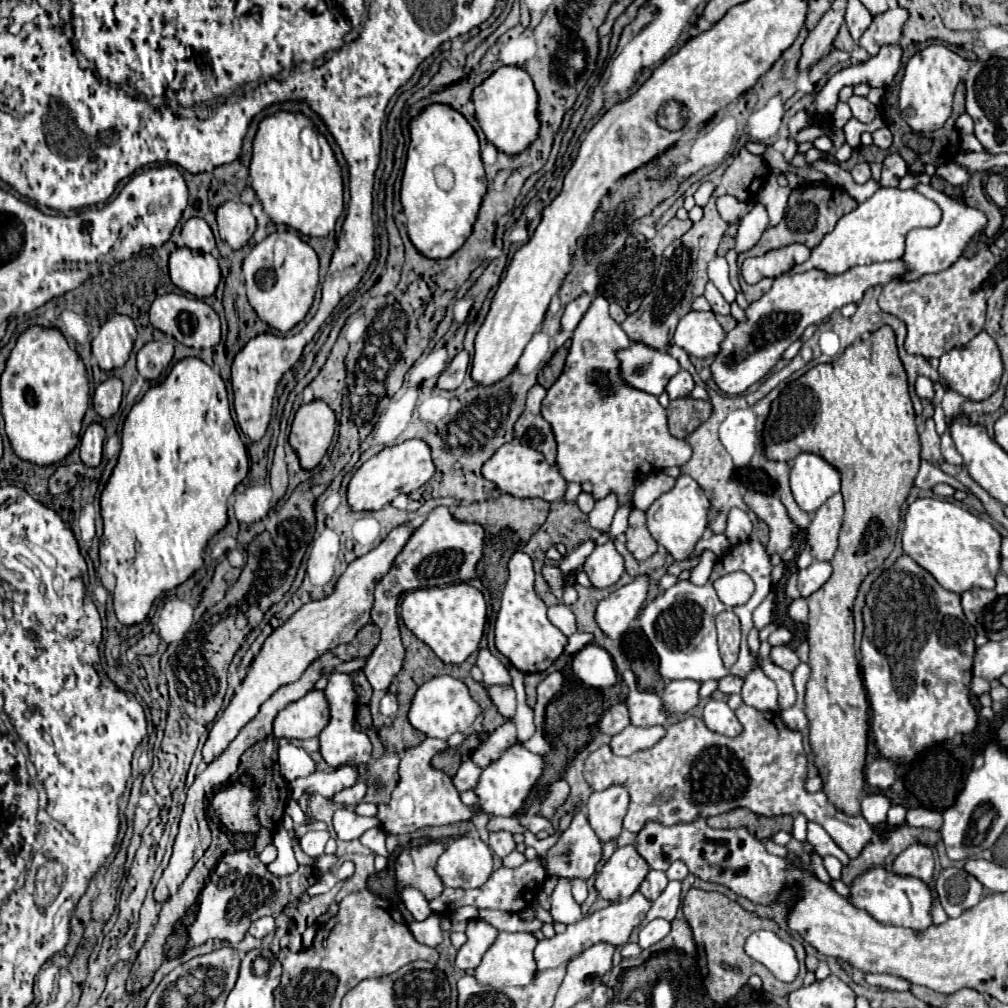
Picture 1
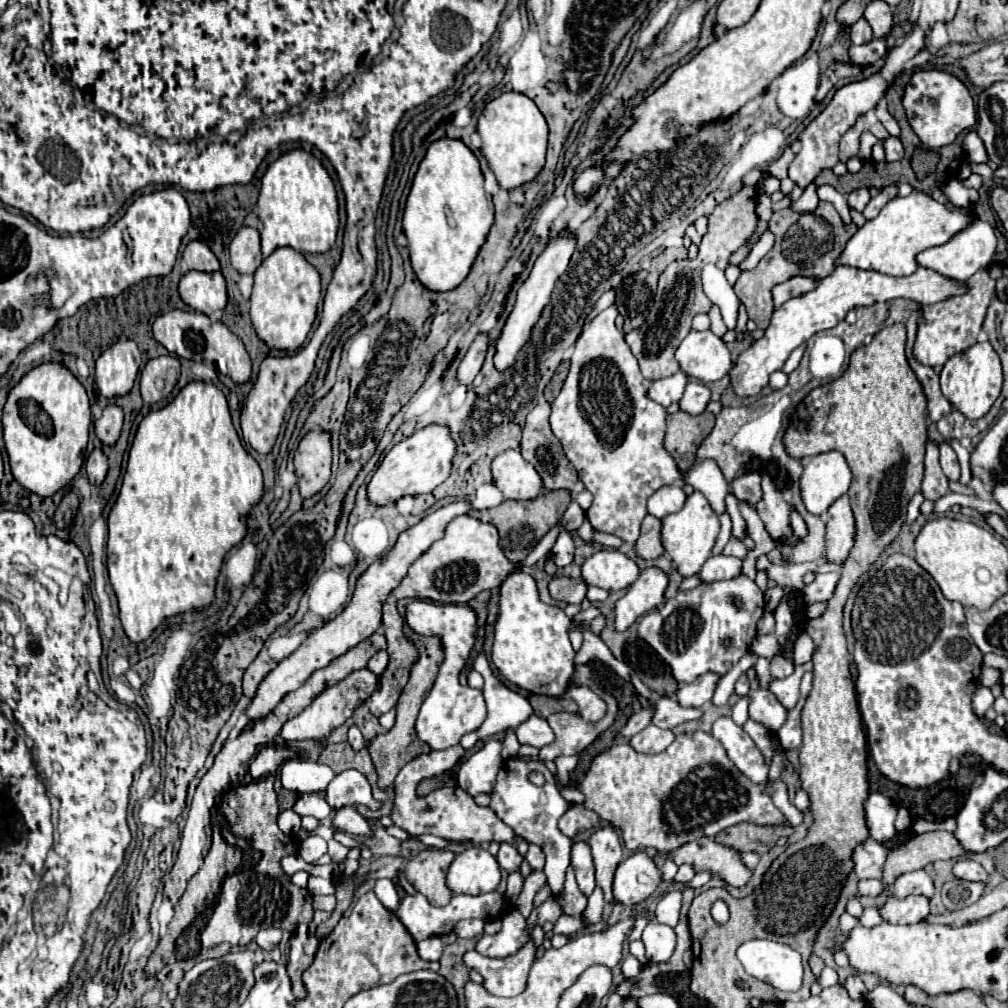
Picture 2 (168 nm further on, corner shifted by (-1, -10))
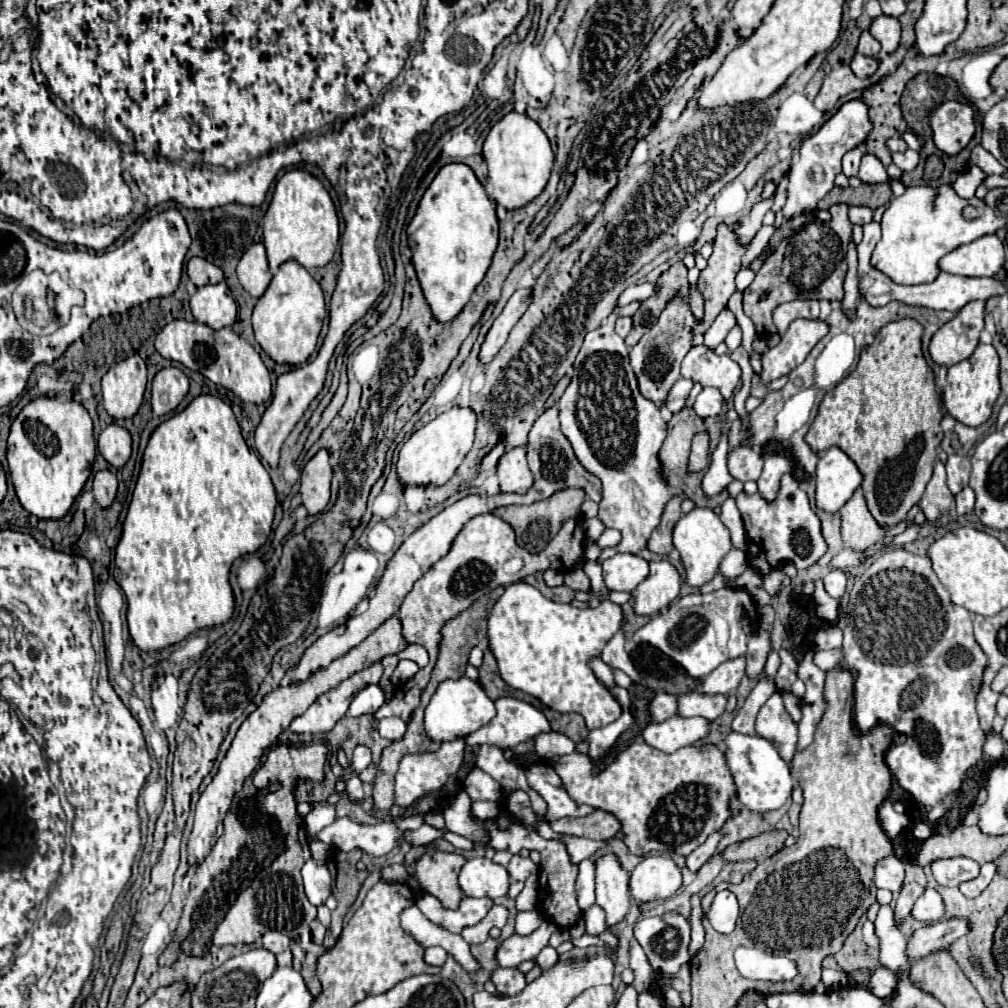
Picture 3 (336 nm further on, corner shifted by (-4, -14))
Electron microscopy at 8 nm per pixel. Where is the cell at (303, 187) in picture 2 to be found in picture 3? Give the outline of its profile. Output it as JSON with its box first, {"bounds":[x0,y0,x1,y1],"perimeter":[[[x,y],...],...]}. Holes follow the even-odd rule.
{"bounds":[264,169,340,273],"perimeter":[[[294,169],[288,171],[276,185],[272,203],[264,215],[264,247],[268,251],[268,263],[270,271],[276,273],[278,267],[286,261],[298,261],[304,269],[316,269],[324,267],[332,261],[340,229],[338,229],[338,215],[334,209],[334,203],[328,195],[328,191],[322,187],[322,183],[308,175],[306,171]]]}

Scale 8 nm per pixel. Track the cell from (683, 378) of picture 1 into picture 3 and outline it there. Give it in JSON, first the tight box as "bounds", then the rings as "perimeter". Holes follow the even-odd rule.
{"bounds":[694,387,724,417],"perimeter":[[[704,387],[702,393],[696,397],[694,411],[700,417],[716,417],[722,411],[722,403],[724,403],[724,399],[716,387]]]}

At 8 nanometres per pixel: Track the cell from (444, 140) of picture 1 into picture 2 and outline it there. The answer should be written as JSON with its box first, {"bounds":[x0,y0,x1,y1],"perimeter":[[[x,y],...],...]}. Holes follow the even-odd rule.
{"bounds":[403,137,493,291],"perimeter":[[[441,137],[433,141],[423,161],[419,163],[419,169],[415,173],[415,179],[405,203],[405,213],[403,213],[403,231],[409,241],[411,265],[417,279],[433,291],[449,291],[457,287],[469,273],[469,267],[473,265],[473,259],[477,257],[481,243],[485,243],[485,237],[491,225],[493,225],[493,207],[483,189],[483,173],[479,169],[479,161],[473,155],[473,151],[461,139]]]}

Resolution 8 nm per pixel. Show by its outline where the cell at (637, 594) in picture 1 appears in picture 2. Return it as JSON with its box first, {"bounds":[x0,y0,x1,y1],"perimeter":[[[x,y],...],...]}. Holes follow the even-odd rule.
{"bounds":[615,567,667,631],"perimeter":[[[649,567],[641,571],[639,579],[627,589],[627,593],[615,603],[615,631],[627,631],[641,613],[655,609],[663,601],[663,593],[667,589],[667,575],[657,569]]]}

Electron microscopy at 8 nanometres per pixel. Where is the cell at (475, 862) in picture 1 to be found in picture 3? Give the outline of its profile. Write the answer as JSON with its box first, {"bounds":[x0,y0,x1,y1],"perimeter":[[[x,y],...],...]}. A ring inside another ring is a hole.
{"bounds":[460,857,510,897],"perimeter":[[[486,857],[466,861],[460,871],[460,887],[468,897],[504,897],[510,887],[508,871]]]}

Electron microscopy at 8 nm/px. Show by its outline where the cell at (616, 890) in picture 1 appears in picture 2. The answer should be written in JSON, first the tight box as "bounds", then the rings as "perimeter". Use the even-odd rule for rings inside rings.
{"bounds":[613,851,661,905],"perimeter":[[[643,851],[619,863],[613,877],[613,897],[621,905],[643,903],[661,883],[661,875],[651,857]]]}

